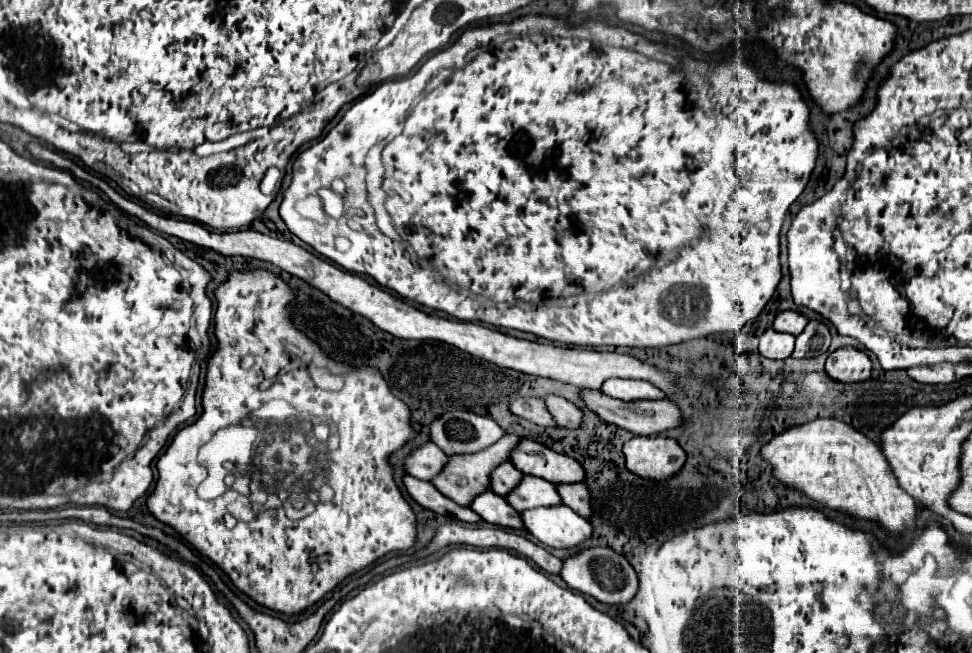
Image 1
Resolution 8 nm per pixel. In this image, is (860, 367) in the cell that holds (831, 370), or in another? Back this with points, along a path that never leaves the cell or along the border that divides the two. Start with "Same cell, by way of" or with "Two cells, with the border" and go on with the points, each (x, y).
Same cell, by way of (856, 364)

